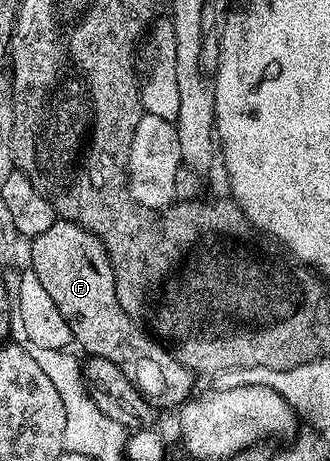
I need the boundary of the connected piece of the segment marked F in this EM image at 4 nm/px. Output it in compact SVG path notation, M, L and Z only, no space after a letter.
M57 218L54 219L53 225L49 229L43 230L43 234L32 237L30 244L33 245L29 248L28 267L35 274L35 278L39 278L39 282L43 282L43 290L47 290L47 294L51 294L51 302L55 302L55 306L59 310L59 314L63 314L67 326L71 326L74 341L78 345L81 343L90 357L105 358L109 362L113 362L115 366L119 366L123 374L137 385L138 391L158 409L176 409L194 395L194 373L190 372L188 368L184 368L164 344L153 339L146 329L128 316L123 310L123 306L119 304L119 298L115 294L113 267L109 261L105 243L94 232L88 232L83 226L70 220Z

